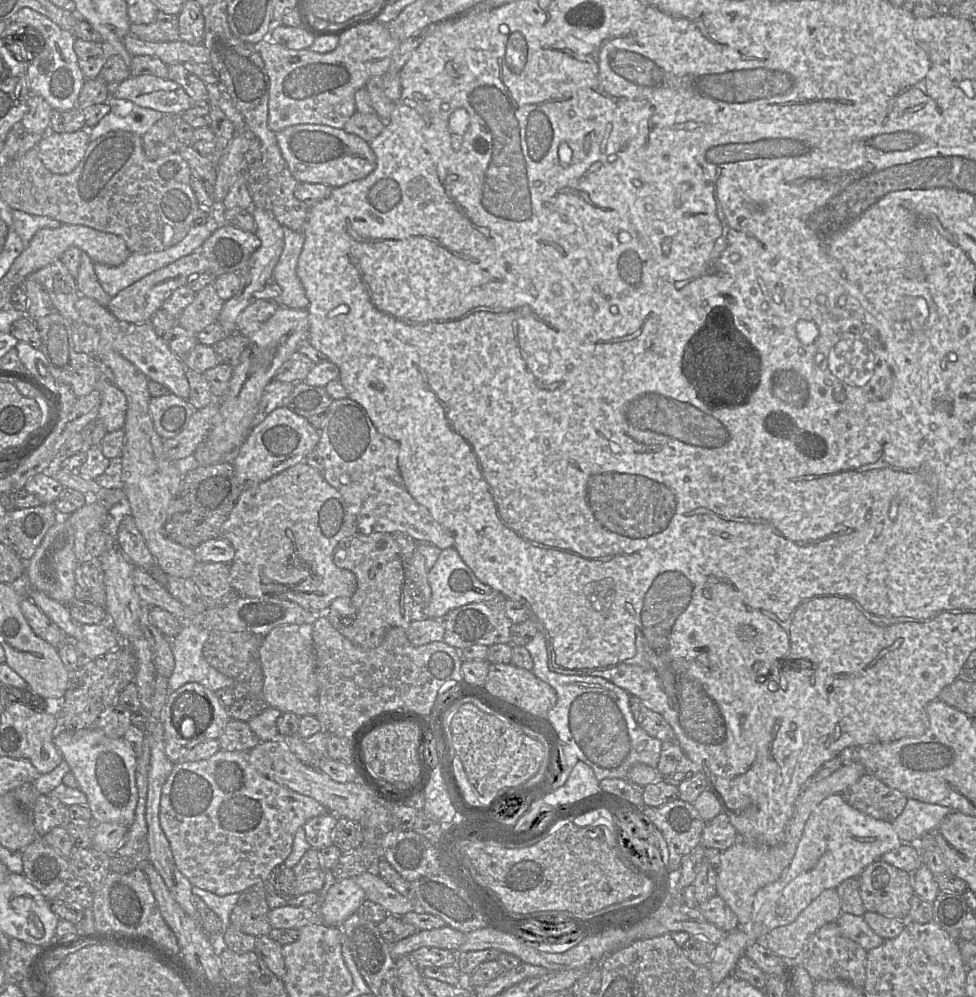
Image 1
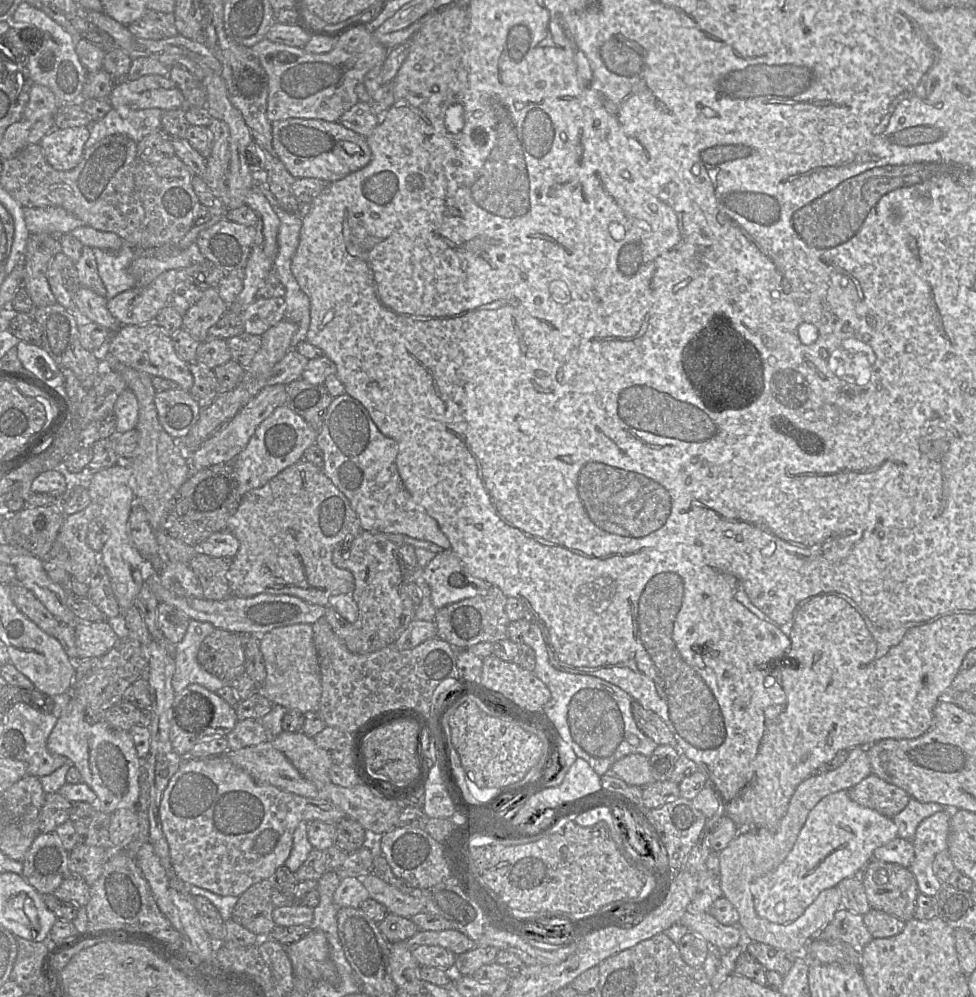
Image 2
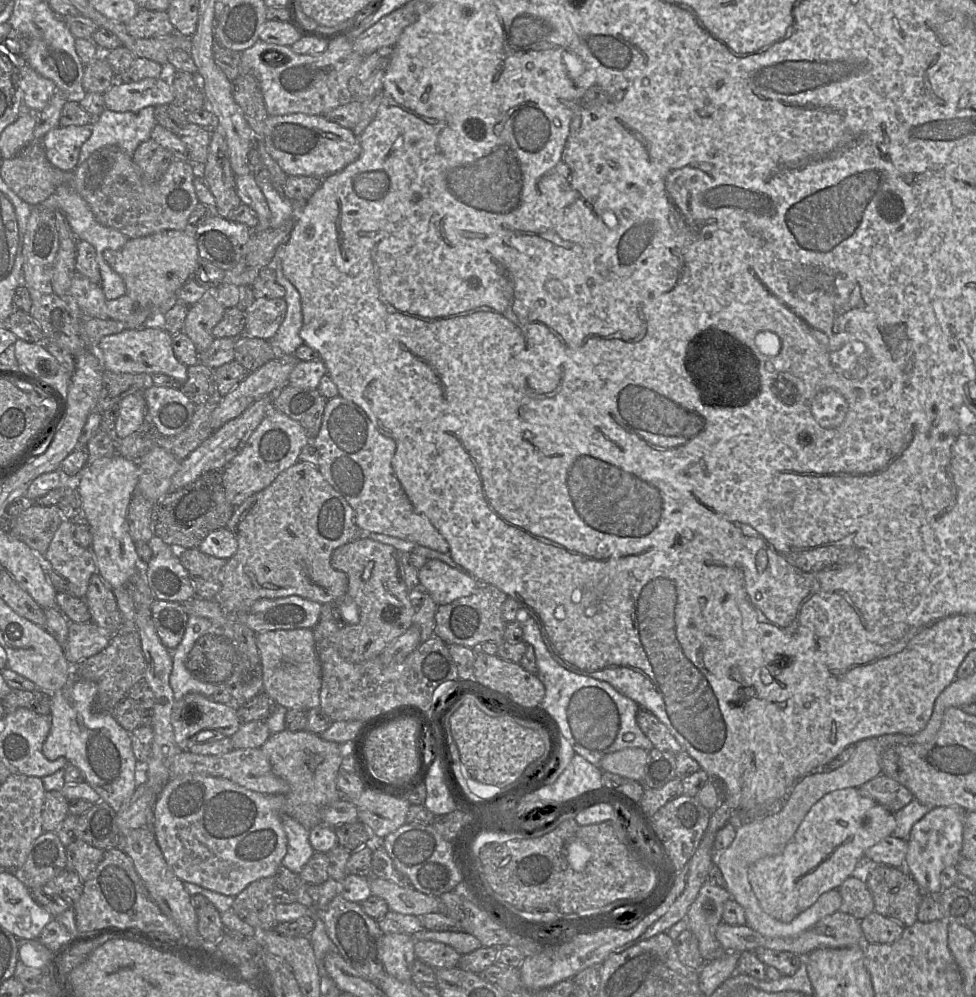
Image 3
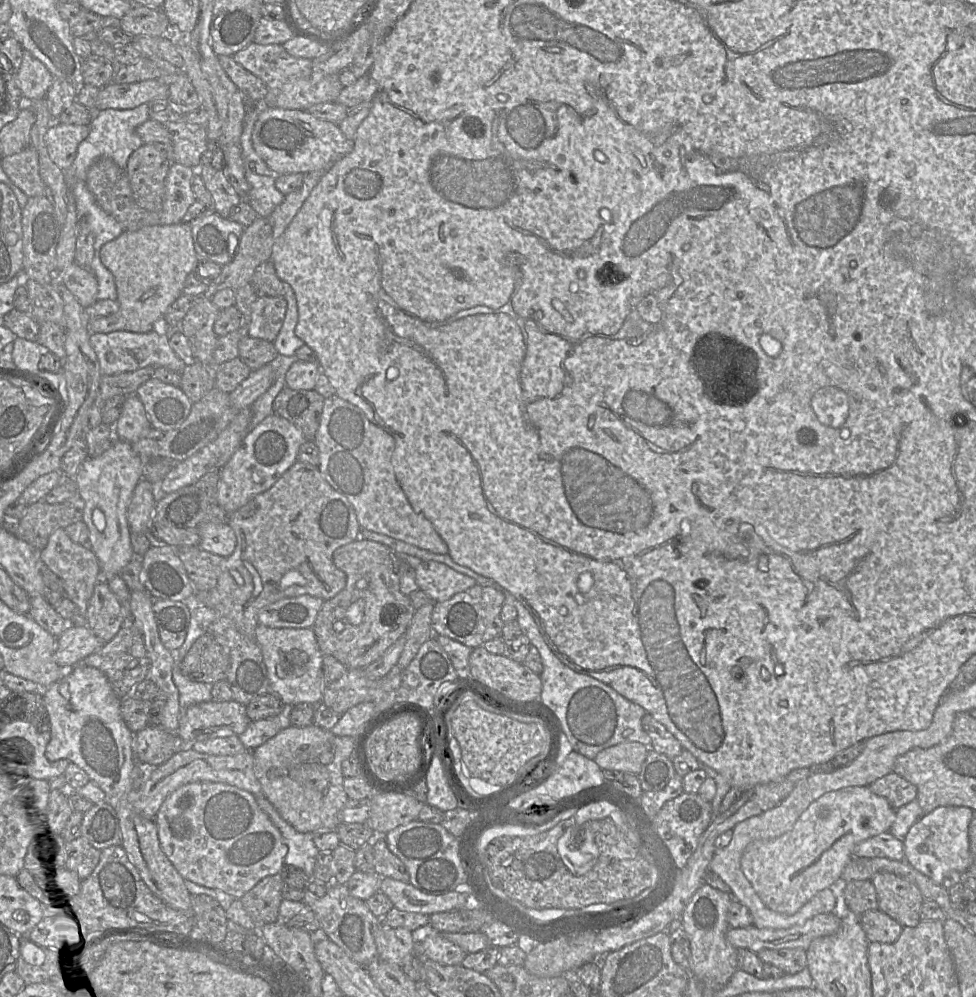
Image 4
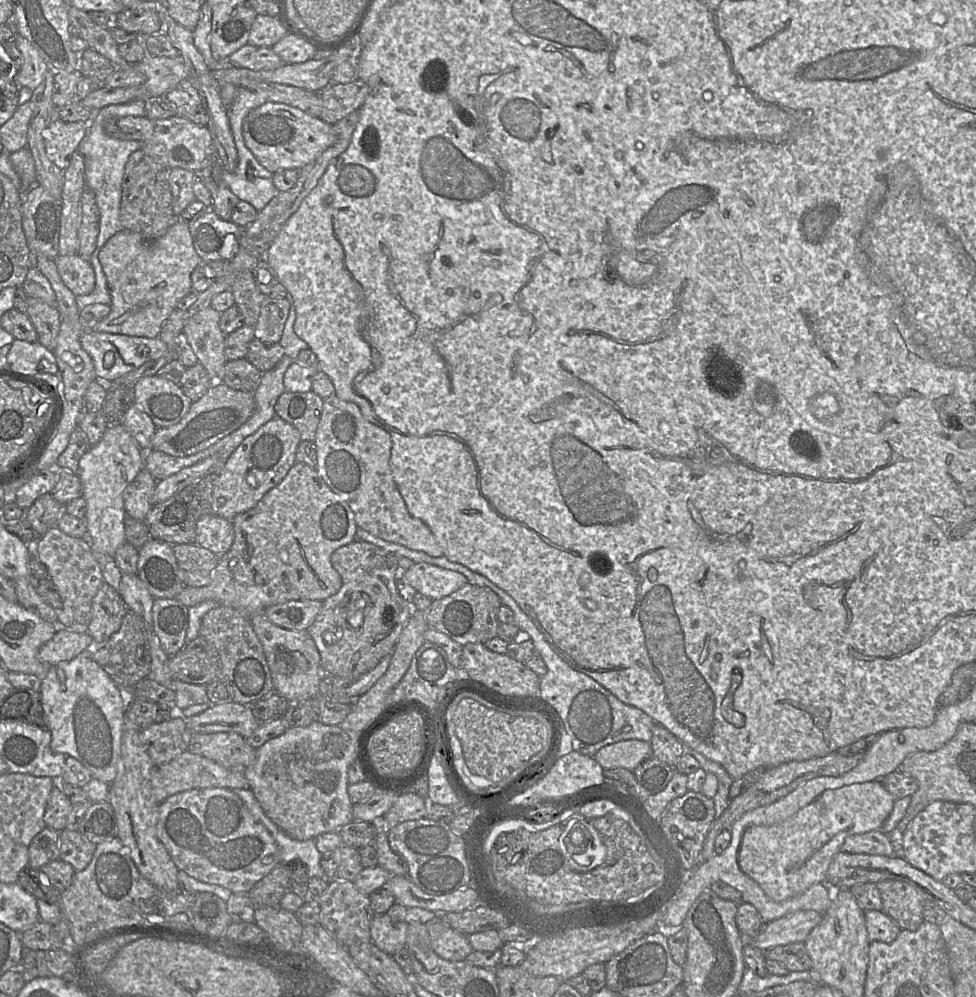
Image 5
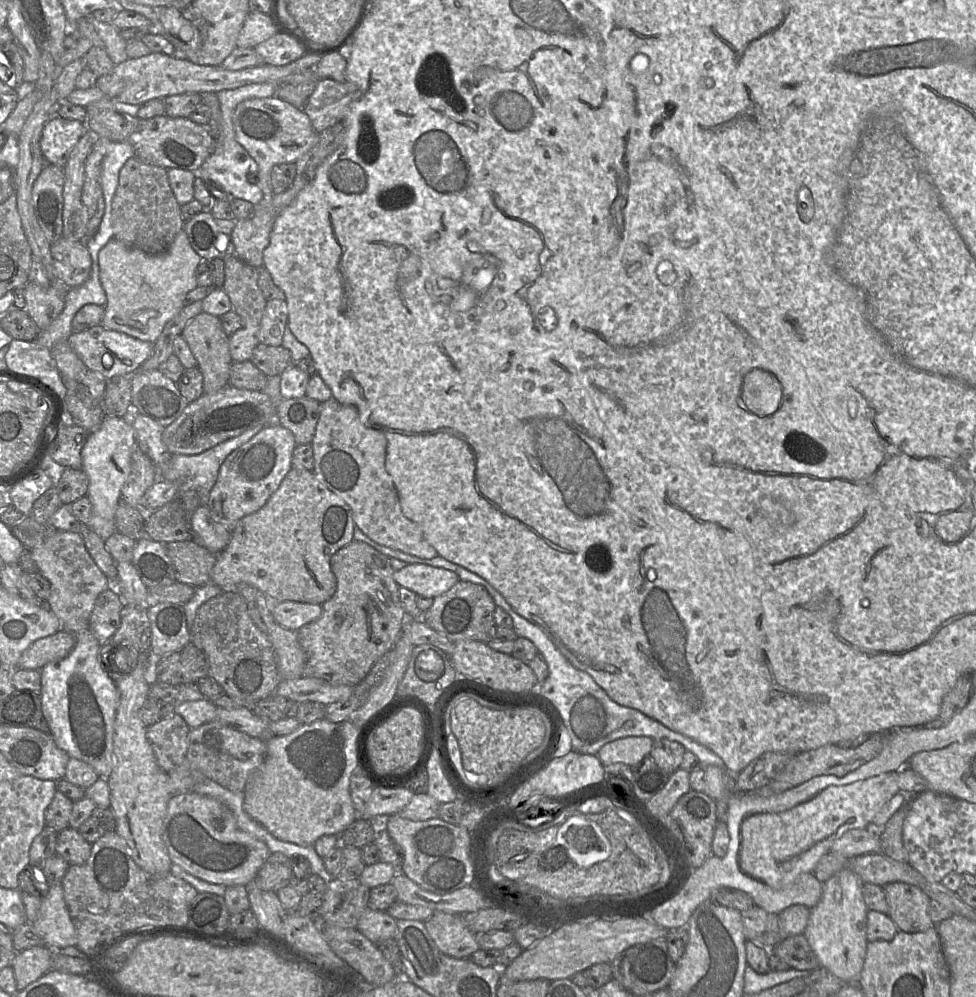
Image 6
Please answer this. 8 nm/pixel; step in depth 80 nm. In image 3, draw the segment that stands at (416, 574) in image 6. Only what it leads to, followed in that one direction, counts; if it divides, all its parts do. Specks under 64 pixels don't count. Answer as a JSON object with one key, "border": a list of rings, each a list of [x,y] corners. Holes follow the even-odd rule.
{"border":[[[438,559],[428,560],[418,570],[418,579],[420,587],[438,606],[469,596],[479,587],[478,581],[468,573]]]}

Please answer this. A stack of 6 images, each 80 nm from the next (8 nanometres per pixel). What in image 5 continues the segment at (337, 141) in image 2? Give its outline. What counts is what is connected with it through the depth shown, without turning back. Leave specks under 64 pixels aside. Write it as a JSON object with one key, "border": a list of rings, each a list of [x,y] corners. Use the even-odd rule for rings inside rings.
{"border":[[[266,102],[252,110],[242,126],[246,146],[259,163],[272,173],[284,169],[301,169],[318,158],[336,142],[336,134],[331,124],[314,117],[297,107]]]}

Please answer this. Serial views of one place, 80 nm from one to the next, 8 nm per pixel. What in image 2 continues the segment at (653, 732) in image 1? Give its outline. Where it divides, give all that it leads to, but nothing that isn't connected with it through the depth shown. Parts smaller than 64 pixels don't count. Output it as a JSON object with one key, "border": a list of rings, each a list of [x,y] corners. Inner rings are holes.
{"border":[[[633,701],[632,713],[638,728],[656,744],[678,748],[674,735],[655,712],[645,709],[639,702]]]}

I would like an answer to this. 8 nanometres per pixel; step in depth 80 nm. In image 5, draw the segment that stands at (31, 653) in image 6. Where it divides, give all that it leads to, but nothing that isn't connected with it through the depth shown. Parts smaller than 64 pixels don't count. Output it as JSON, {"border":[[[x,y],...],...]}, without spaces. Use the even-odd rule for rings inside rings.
{"border":[[[59,627],[54,637],[40,647],[37,657],[40,661],[54,666],[70,661],[94,646],[88,633],[76,633]]]}

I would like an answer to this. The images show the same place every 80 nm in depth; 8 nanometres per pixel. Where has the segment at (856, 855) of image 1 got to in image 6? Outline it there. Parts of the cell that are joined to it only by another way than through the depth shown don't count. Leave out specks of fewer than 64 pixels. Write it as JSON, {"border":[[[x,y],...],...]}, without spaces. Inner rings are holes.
{"border":[[[886,772],[846,785],[830,785],[814,797],[780,814],[751,810],[740,828],[739,868],[751,877],[780,890],[801,874],[813,873],[832,843],[846,831],[871,826],[876,813],[897,792],[897,774]]]}

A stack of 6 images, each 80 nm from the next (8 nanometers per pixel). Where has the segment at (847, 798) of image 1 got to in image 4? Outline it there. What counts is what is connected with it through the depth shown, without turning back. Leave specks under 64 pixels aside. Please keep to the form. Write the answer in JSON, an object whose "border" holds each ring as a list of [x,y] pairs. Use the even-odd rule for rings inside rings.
{"border":[[[893,771],[872,782],[868,788],[874,794],[886,798],[894,809],[900,808],[917,797],[916,787]]]}

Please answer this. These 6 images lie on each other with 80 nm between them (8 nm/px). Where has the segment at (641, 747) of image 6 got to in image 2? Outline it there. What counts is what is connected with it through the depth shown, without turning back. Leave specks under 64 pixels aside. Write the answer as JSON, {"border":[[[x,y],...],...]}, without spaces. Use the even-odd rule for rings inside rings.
{"border":[[[638,753],[629,754],[616,761],[611,767],[611,773],[630,785],[644,787],[651,782],[649,758]]]}

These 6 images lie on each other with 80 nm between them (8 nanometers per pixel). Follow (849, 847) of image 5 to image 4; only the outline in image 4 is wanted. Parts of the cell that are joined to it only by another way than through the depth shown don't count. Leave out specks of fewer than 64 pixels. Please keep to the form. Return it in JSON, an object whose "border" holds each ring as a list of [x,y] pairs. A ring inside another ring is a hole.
{"border":[[[889,831],[883,832],[858,843],[853,850],[853,857],[901,861],[904,860],[904,844]]]}

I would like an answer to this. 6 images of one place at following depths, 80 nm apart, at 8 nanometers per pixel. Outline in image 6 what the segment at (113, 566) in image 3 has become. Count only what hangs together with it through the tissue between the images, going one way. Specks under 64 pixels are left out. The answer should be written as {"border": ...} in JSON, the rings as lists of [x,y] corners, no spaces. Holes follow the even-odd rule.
{"border":[[[105,415],[99,427],[89,434],[82,448],[81,469],[89,479],[87,497],[93,508],[89,528],[104,541],[116,532],[115,512],[122,500],[121,490],[130,473],[131,456],[136,446],[136,433],[130,418]]]}

